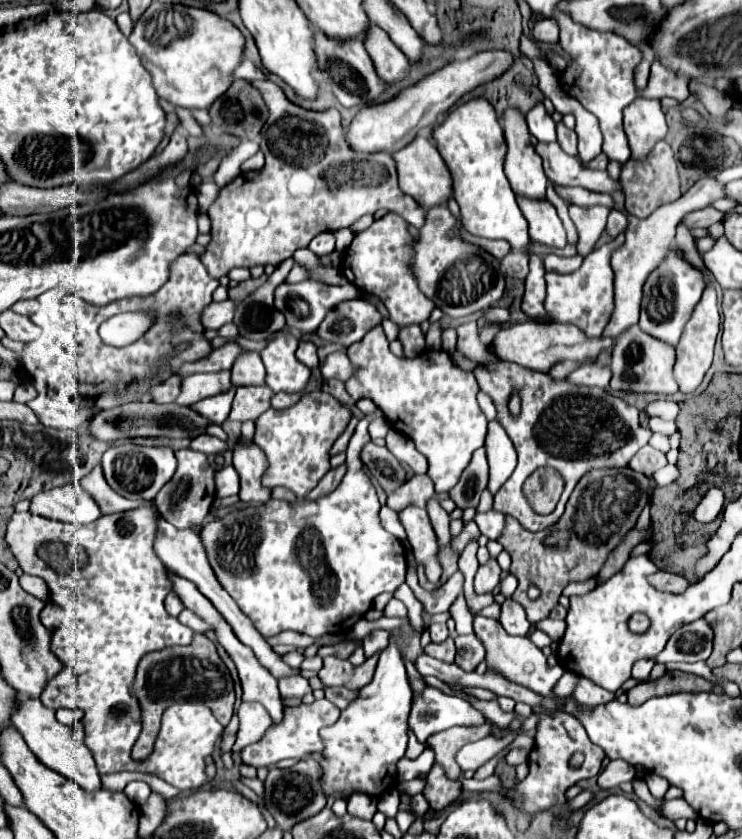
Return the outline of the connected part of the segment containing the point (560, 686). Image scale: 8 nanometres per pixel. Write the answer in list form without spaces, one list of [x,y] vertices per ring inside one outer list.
[[[566,671],[566,673],[560,677],[560,681],[556,683],[556,687],[554,687],[554,693],[556,693],[556,695],[562,695],[562,697],[566,697],[566,695],[572,695],[576,685],[578,685],[578,675],[576,675],[576,673],[570,673],[570,671]]]

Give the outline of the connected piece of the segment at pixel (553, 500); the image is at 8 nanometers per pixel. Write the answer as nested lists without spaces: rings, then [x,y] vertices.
[[[552,467],[534,471],[526,479],[526,485],[524,485],[526,497],[528,497],[530,505],[536,507],[534,511],[538,511],[538,513],[552,513],[560,499],[562,489],[564,489],[564,481],[562,481],[560,473],[554,471]]]

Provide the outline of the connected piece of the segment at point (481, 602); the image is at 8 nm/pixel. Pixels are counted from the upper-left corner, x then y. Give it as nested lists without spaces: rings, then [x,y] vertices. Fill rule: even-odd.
[[[464,577],[464,579],[466,579],[466,599],[470,601],[472,611],[480,611],[482,607],[486,607],[486,605],[490,605],[490,603],[494,601],[490,593],[486,593],[486,595],[476,595],[476,593],[474,593],[474,589],[472,589],[474,577]]]

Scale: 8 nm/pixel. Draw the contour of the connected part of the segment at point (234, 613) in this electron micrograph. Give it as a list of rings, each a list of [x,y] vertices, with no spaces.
[[[162,519],[162,521],[158,521],[158,537],[156,537],[154,549],[156,549],[156,555],[166,563],[166,567],[168,567],[172,573],[176,573],[176,575],[180,575],[180,577],[184,577],[184,579],[188,579],[188,581],[192,581],[192,583],[200,589],[200,593],[204,593],[204,595],[212,601],[212,605],[214,605],[214,607],[218,609],[218,613],[226,619],[226,623],[230,623],[234,635],[236,635],[246,647],[250,647],[250,649],[254,651],[256,659],[258,659],[276,679],[290,677],[290,675],[300,675],[300,669],[292,669],[290,665],[286,665],[286,663],[282,661],[282,655],[278,655],[278,653],[272,649],[272,645],[260,635],[260,631],[254,627],[254,623],[250,623],[250,619],[246,619],[246,615],[238,609],[238,605],[234,603],[234,599],[222,589],[222,585],[218,583],[218,579],[216,579],[216,575],[214,575],[214,569],[210,567],[210,561],[206,559],[206,549],[202,547],[202,539],[200,539],[200,535],[198,535],[194,529],[178,531],[178,529],[172,527],[170,523],[166,523],[166,519]]]

